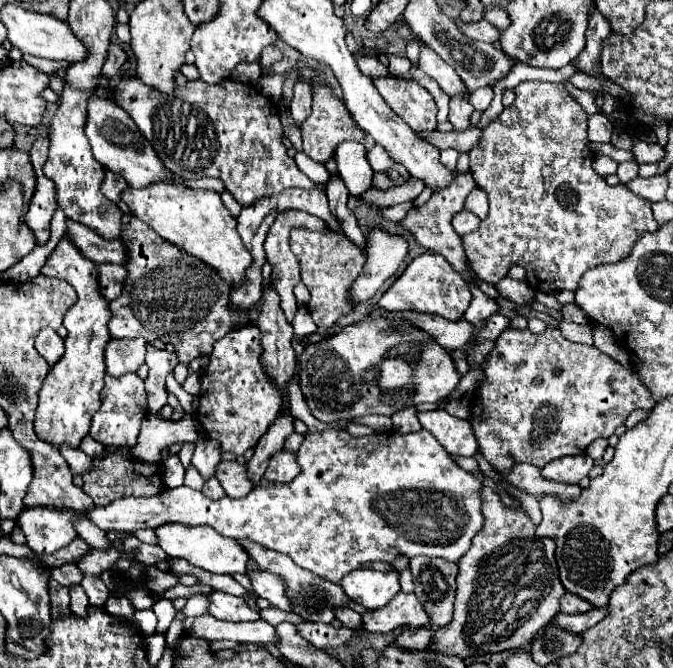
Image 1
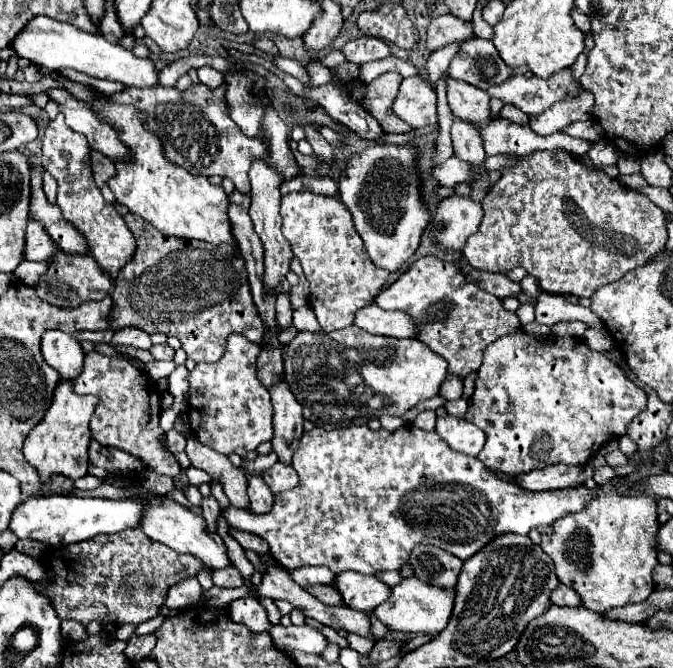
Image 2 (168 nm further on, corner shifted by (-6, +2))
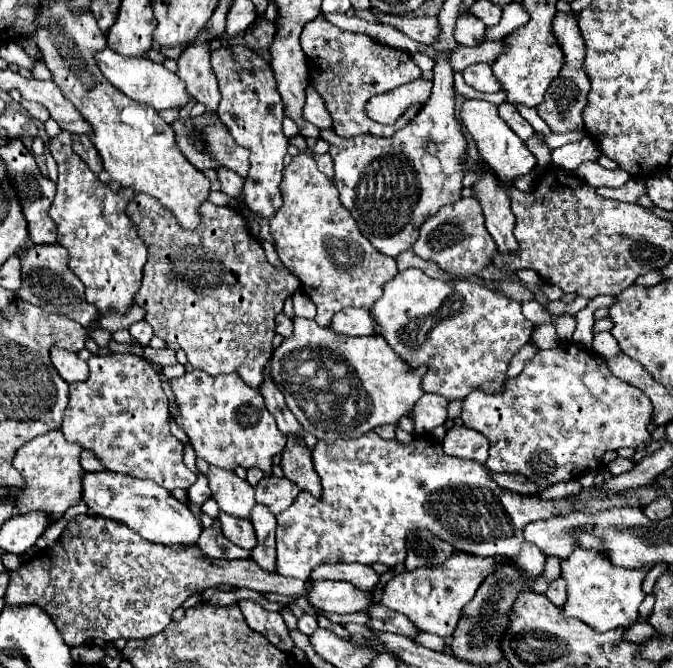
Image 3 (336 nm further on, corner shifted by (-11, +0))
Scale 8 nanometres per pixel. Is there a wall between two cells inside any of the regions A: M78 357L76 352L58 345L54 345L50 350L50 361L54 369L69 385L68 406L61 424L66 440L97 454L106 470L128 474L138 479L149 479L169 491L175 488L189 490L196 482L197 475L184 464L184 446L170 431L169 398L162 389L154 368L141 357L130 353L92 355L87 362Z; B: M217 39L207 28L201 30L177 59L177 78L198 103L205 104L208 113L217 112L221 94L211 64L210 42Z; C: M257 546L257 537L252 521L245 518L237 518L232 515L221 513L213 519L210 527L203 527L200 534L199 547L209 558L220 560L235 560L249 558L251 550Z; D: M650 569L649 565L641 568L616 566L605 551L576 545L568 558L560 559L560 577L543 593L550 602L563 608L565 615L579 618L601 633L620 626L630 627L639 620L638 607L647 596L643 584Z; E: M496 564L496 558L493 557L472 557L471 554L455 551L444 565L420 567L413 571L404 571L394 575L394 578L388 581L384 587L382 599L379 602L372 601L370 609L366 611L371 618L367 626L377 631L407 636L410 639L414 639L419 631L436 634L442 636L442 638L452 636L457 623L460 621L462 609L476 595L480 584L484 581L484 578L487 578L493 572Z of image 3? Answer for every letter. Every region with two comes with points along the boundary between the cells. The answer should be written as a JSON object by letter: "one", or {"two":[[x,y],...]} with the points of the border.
{"A":{"two":[[87,362],[87,377],[84,380],[73,381],[68,384]]},"B":"one","C":{"two":[[216,517],[219,519],[222,533],[240,547],[250,551]]},"D":{"two":[[560,577],[565,582],[567,594],[563,607]]},"E":{"two":[[378,602],[386,608],[400,612],[419,630]]}}

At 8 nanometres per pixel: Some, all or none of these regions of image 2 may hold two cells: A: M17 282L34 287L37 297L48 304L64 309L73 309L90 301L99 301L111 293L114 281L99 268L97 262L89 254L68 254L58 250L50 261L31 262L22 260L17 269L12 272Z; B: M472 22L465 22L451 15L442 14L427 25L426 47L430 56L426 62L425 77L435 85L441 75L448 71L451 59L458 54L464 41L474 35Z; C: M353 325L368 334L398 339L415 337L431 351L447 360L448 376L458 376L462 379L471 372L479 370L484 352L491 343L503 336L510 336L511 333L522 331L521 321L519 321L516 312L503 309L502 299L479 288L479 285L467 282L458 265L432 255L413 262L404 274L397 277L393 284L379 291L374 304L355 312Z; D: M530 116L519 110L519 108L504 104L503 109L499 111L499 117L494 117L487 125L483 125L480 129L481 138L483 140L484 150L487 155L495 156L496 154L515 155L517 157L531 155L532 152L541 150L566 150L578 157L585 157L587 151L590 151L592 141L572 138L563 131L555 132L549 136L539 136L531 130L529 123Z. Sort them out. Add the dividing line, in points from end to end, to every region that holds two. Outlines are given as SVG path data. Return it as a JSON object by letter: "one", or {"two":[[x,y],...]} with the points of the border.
{"A":{"two":[[50,261],[45,273],[34,286]]},"B":{"two":[[463,41],[449,42],[430,52]]},"C":{"two":[[374,304],[387,310],[404,311],[415,325],[414,336]]},"D":{"two":[[499,117],[504,117],[514,123],[527,125]]}}

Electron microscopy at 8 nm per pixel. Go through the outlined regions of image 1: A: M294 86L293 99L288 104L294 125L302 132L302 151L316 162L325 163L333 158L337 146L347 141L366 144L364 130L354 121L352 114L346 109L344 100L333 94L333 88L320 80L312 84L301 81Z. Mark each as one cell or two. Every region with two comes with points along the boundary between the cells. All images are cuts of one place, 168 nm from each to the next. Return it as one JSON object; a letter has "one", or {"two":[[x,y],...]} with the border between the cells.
{"A":{"two":[[312,84],[311,111],[299,127]]}}

